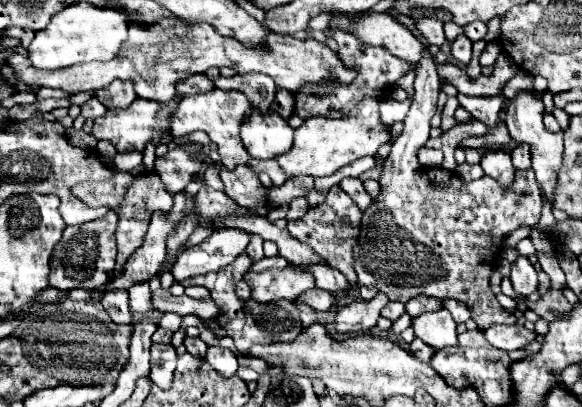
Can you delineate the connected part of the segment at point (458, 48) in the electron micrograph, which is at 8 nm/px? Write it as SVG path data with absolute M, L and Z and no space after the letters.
M459 35L451 44L451 54L459 64L467 65L472 57L473 43L464 35Z

